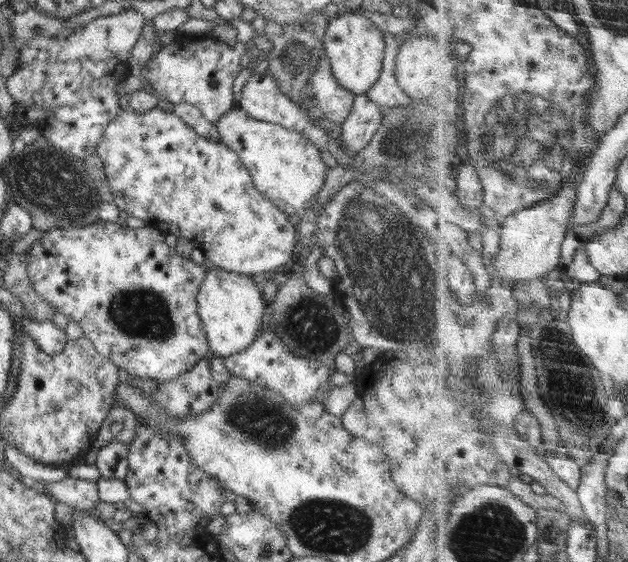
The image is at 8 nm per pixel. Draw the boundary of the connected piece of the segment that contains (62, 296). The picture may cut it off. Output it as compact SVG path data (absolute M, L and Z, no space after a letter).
M98 220L90 225L78 228L56 228L42 234L41 239L33 241L30 245L28 254L28 276L32 281L34 290L38 295L42 296L46 302L56 307L57 311L65 315L69 320L76 321L83 329L84 336L88 338L102 357L110 360L114 365L118 366L123 374L134 375L134 377L146 377L146 379L154 379L156 382L174 381L178 375L190 371L200 359L213 355L208 347L208 340L202 325L202 320L198 315L197 310L197 295L200 289L200 284L206 276L208 264L197 264L191 259L180 256L174 248L166 244L166 234L158 231L155 227L144 226L137 229L130 228L127 225L118 225L114 222L105 222Z

